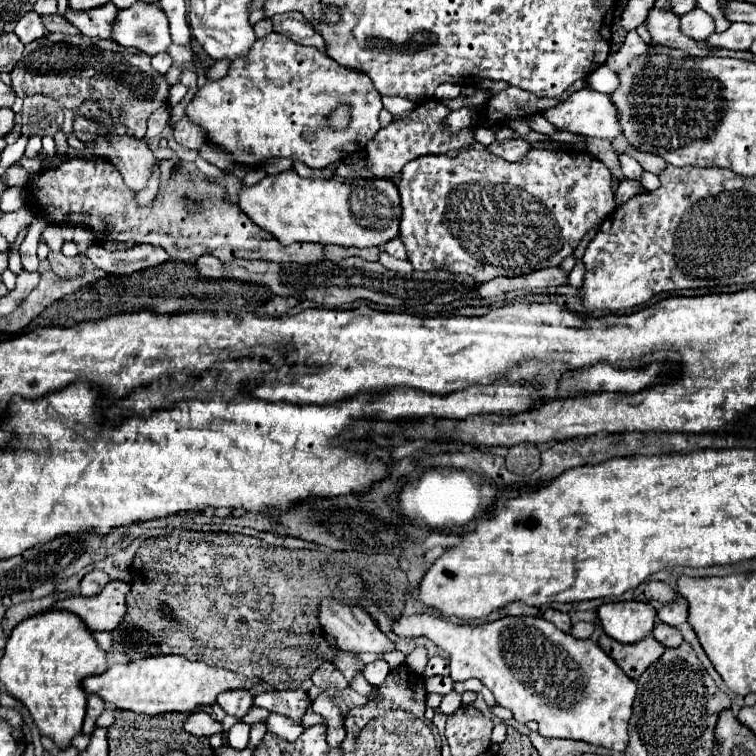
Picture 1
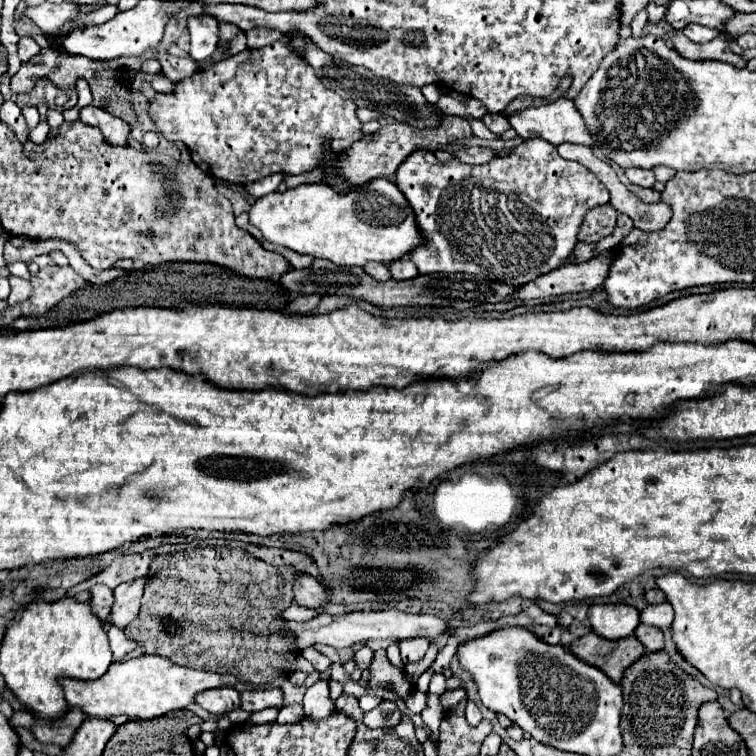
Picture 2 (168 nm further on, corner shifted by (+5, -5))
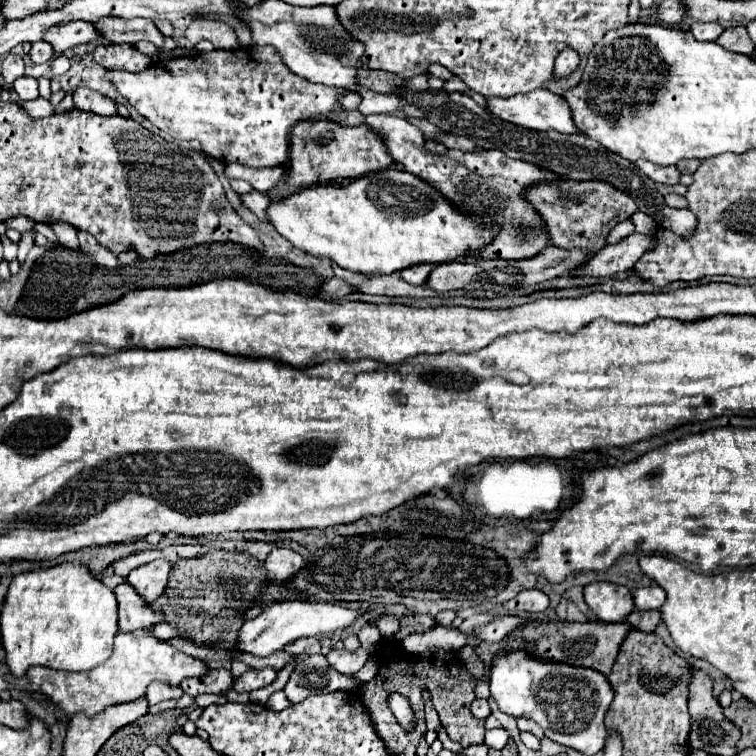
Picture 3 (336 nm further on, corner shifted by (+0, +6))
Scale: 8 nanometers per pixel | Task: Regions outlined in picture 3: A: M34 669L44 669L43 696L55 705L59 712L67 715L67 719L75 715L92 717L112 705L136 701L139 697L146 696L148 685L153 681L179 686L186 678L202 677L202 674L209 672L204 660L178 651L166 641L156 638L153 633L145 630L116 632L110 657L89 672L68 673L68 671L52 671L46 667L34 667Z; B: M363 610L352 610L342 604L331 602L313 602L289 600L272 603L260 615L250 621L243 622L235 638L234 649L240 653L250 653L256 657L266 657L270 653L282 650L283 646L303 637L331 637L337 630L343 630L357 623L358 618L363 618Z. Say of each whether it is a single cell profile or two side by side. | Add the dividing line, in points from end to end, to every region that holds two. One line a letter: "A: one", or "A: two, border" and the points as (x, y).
A: one
B: one

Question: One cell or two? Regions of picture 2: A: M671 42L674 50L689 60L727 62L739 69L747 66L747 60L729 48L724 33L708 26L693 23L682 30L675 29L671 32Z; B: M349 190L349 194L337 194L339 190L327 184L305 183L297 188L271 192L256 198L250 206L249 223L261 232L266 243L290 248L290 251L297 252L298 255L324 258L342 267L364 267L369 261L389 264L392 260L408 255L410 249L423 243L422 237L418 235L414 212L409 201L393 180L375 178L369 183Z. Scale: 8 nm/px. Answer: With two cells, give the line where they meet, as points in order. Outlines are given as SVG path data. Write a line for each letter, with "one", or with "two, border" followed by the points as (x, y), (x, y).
A: two, border (682, 30), (682, 33), (689, 40), (696, 42), (709, 41), (721, 34)
B: one

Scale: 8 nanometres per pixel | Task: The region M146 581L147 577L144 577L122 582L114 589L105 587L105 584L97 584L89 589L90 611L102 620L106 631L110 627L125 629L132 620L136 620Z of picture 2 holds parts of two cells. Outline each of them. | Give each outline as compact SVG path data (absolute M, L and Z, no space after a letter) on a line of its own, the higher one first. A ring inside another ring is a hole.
M147 577L122 582L113 589L113 605L107 619L102 621L106 631L110 627L125 629L132 620L136 620L146 581Z
M97 584L89 589L89 592L91 592L91 598L88 601L90 611L93 611L94 616L99 620L105 621L113 605L113 589L105 587L105 584Z

